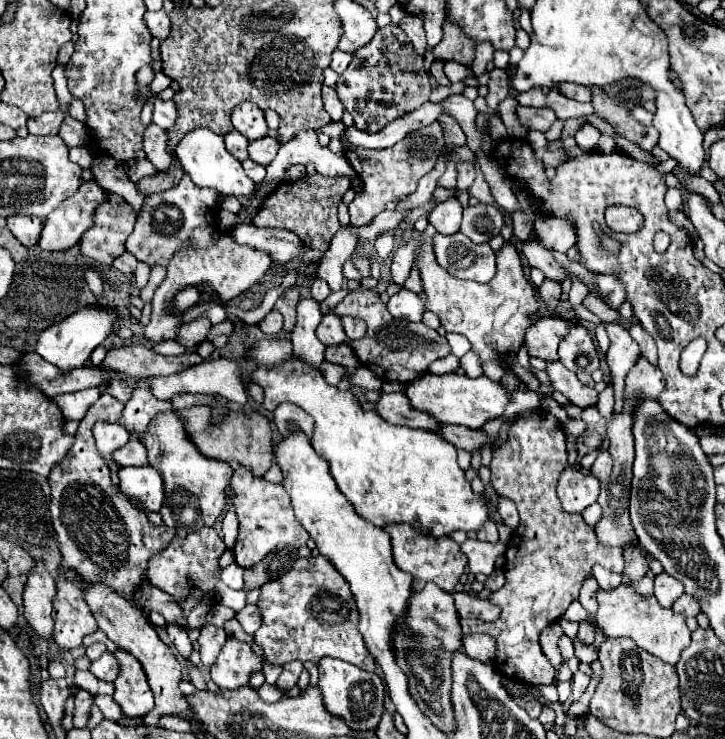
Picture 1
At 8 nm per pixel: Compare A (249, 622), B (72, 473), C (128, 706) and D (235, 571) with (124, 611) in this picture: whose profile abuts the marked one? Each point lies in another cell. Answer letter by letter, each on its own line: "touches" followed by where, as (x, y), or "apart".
A: apart
B: touches (112, 590)
C: touches (144, 674)
D: apart

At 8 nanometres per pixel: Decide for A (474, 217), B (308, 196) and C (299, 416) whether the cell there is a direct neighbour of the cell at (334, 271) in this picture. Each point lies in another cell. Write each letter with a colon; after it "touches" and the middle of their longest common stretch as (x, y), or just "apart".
A: apart
B: touches (332, 237)
C: apart

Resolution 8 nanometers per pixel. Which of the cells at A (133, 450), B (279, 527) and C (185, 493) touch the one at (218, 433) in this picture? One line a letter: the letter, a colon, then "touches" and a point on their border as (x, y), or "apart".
A: apart
B: touches (250, 471)
C: touches (194, 442)

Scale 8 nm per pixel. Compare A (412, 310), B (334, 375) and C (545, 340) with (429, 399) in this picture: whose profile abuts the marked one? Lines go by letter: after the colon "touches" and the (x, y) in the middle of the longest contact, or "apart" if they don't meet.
A: apart
B: apart
C: apart

